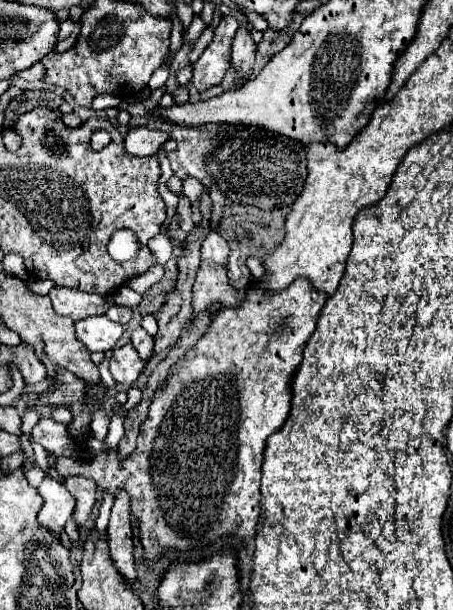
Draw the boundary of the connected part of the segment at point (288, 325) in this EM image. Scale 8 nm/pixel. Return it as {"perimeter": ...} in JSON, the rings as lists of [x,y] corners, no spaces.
{"perimeter":[[[295,279],[287,289],[283,291],[265,291],[261,287],[251,287],[243,299],[241,305],[237,307],[223,307],[211,321],[207,333],[187,351],[187,355],[183,359],[179,359],[171,371],[169,377],[165,379],[165,383],[161,383],[161,387],[155,391],[153,401],[149,405],[149,415],[145,419],[145,423],[141,425],[141,433],[137,437],[137,449],[133,451],[133,455],[129,455],[129,459],[121,461],[117,451],[111,453],[99,453],[93,461],[77,461],[77,459],[67,459],[61,457],[55,461],[55,469],[63,475],[79,475],[79,477],[87,477],[97,481],[97,485],[101,489],[111,491],[113,495],[125,487],[125,491],[129,491],[131,495],[131,503],[133,503],[133,517],[139,521],[139,533],[141,533],[141,543],[145,547],[145,559],[157,559],[159,555],[163,555],[167,549],[203,549],[207,545],[211,545],[215,539],[219,537],[239,537],[241,541],[249,541],[255,537],[255,529],[257,529],[257,521],[259,521],[259,481],[261,481],[261,463],[263,463],[263,451],[267,445],[267,437],[275,431],[279,431],[285,423],[285,419],[289,417],[289,407],[291,407],[291,381],[293,375],[303,359],[303,349],[307,339],[311,337],[311,333],[315,331],[317,319],[319,319],[319,311],[327,301],[327,293],[317,291],[309,279]]]}

